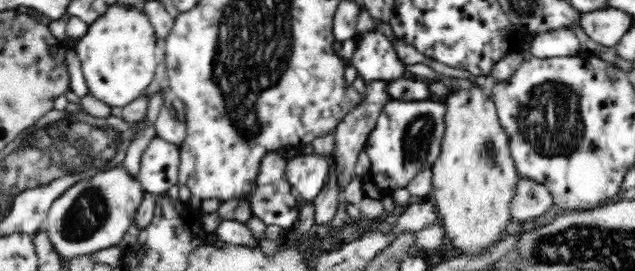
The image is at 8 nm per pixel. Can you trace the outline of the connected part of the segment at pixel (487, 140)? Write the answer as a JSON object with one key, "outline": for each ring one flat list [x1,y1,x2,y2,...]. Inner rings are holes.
{"outline":[[477,86,459,89,443,97,445,131,439,159,431,166,432,195,439,223,458,252,476,255,496,244,510,219,508,205,514,185,521,180,512,160,508,137,500,126,493,99]]}

